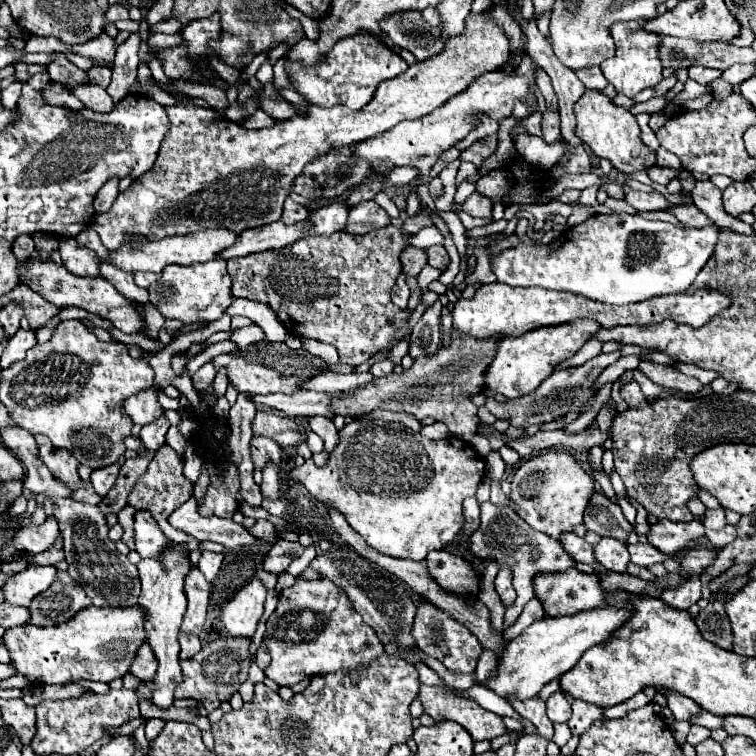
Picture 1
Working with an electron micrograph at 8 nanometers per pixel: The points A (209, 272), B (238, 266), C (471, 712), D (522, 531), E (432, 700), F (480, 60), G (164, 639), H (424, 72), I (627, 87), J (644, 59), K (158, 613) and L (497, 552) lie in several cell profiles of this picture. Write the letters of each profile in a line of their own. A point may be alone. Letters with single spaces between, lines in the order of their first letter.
A
B
C E
D L
F H
G K
I J

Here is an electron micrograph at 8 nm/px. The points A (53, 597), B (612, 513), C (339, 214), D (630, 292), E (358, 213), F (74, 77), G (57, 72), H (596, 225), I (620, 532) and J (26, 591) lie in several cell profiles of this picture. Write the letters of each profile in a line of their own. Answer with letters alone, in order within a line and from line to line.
A
B I
C
D H
E
F G
J

